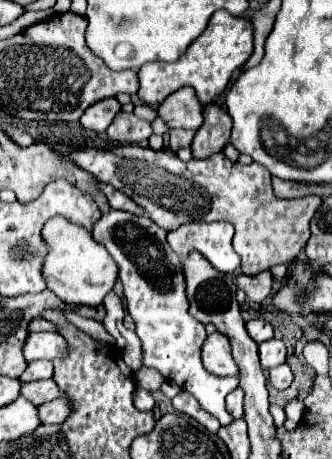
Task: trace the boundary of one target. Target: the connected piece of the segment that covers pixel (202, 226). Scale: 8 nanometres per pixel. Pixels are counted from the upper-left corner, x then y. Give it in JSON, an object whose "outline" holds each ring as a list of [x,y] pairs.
{"outline":[[[186,223],[186,227],[169,232],[167,241],[180,257],[194,249],[218,271],[234,273],[240,269],[240,257],[232,249],[232,235],[234,227],[230,223]]]}

